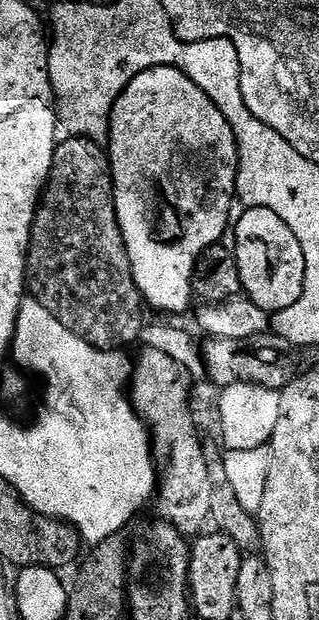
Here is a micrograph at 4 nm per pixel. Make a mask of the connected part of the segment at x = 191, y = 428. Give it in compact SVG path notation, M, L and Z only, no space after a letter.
M152 347L142 350L131 365L127 396L151 434L153 456L159 470L159 484L155 490L156 516L175 527L175 531L182 533L186 539L193 539L204 534L210 524L213 488L203 440L197 434L197 425L189 410L191 374L170 353Z

